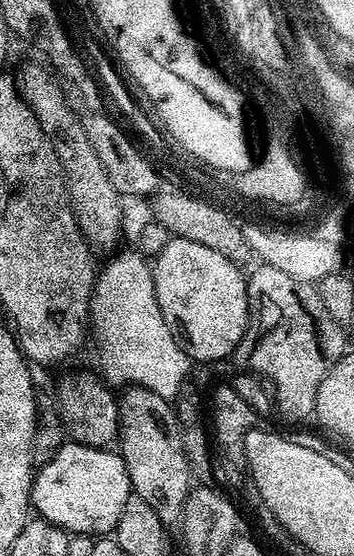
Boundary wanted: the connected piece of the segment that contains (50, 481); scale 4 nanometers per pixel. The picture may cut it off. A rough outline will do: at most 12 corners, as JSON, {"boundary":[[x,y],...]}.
{"boundary":[[62,442],[32,510],[70,536],[112,532],[131,488],[120,454]]}

